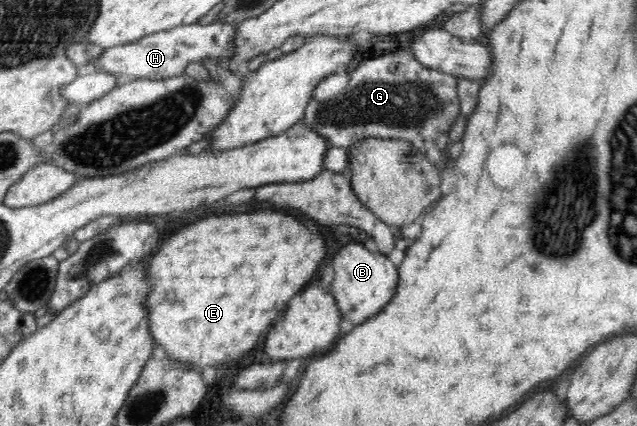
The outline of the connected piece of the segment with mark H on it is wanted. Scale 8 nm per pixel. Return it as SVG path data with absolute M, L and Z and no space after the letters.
M213 20L207 25L185 24L171 30L143 37L134 43L106 48L96 60L96 68L127 80L129 76L139 79L167 79L183 77L185 65L190 62L202 62L205 58L225 64L234 52L234 30L237 24Z

